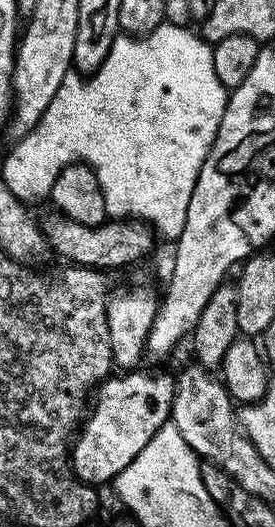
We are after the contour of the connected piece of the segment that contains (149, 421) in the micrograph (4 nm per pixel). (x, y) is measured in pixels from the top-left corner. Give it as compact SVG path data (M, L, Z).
M134 368L119 373L122 374L119 378L111 376L97 387L92 409L73 439L74 475L95 488L101 487L101 482L113 483L114 478L120 476L136 456L140 456L144 444L148 444L159 428L170 421L175 375L141 374L140 371Z

